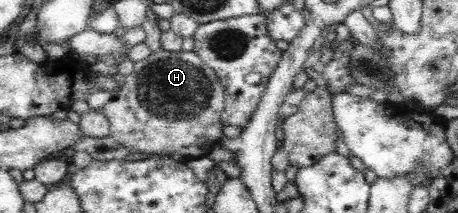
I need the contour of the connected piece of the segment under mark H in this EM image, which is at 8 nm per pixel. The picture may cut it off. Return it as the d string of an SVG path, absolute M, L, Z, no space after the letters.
M162 48L154 51L148 58L135 62L135 69L132 74L126 76L124 85L121 86L118 94L110 99L103 108L104 116L109 120L109 136L111 136L118 144L126 147L132 154L148 154L150 158L152 156L168 157L169 154L176 153L178 156L197 159L206 157L208 153L215 148L219 141L223 138L224 123L222 123L222 113L225 107L225 92L223 86L220 84L216 73L210 68L200 57L196 54L196 51L184 51L172 52L164 50Z

